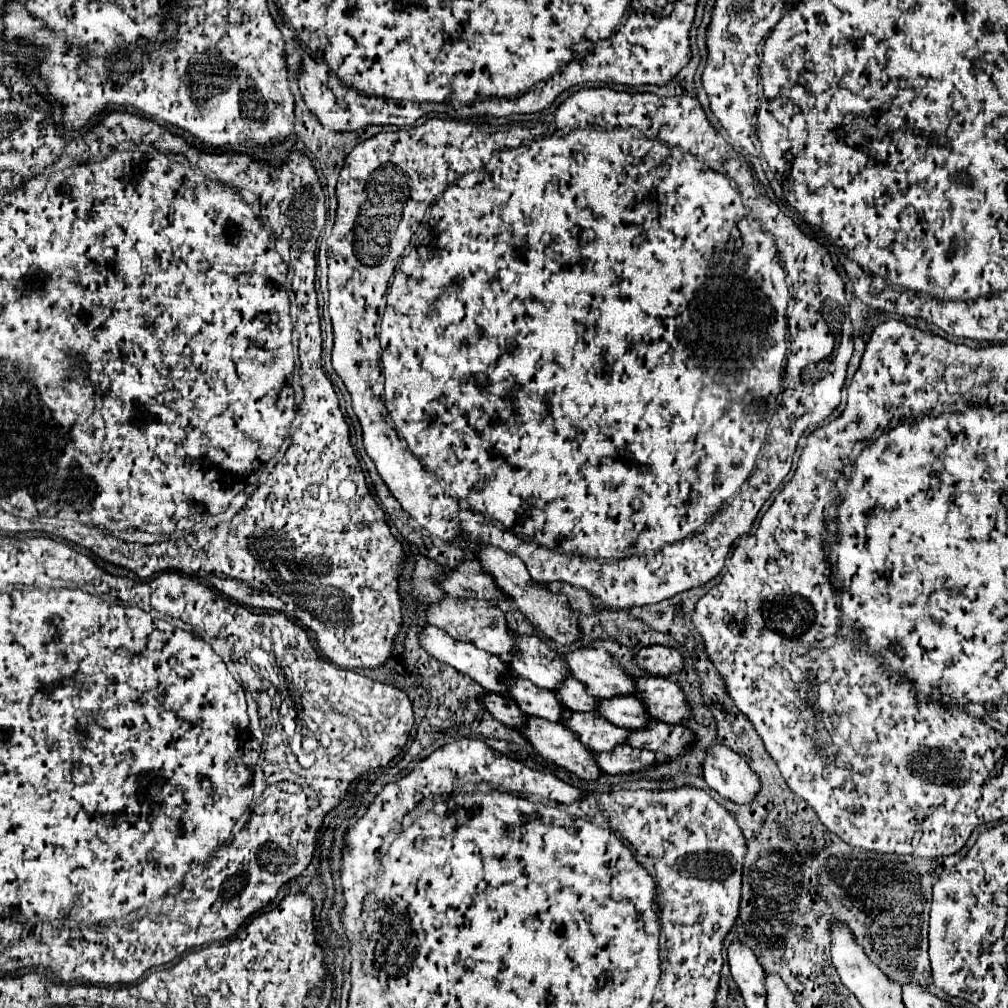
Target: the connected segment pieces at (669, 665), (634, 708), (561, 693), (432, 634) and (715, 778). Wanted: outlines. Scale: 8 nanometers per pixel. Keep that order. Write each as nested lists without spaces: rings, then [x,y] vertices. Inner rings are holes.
[[[647,645],[633,655],[633,663],[651,675],[675,675],[683,669],[683,659],[675,649],[663,645]]]
[[[617,697],[617,699],[599,699],[599,717],[625,727],[625,729],[641,729],[651,719],[643,709],[641,701],[635,697]]]
[[[571,675],[563,681],[563,687],[557,687],[553,693],[559,699],[559,703],[563,703],[571,711],[595,711],[597,709],[597,699],[587,695],[583,685]]]
[[[427,625],[419,631],[419,643],[421,647],[433,655],[435,659],[455,667],[457,671],[469,675],[471,679],[475,679],[483,689],[491,691],[491,693],[503,693],[505,695],[505,685],[501,681],[501,675],[507,675],[509,673],[509,667],[505,665],[505,661],[501,661],[499,657],[495,655],[487,655],[487,651],[479,651],[475,645],[471,643],[463,643],[463,641],[457,641],[453,639],[449,633],[443,633],[439,627],[433,627],[433,625]]]
[[[721,743],[707,749],[701,773],[711,789],[735,803],[749,803],[761,787],[747,761]]]

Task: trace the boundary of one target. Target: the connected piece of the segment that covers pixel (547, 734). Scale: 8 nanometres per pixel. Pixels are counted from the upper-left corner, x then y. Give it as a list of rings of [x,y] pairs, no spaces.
[[[527,717],[527,727],[521,727],[519,733],[545,761],[565,767],[587,781],[593,781],[601,775],[601,769],[595,765],[591,751],[583,747],[573,731],[561,727],[559,723]]]

